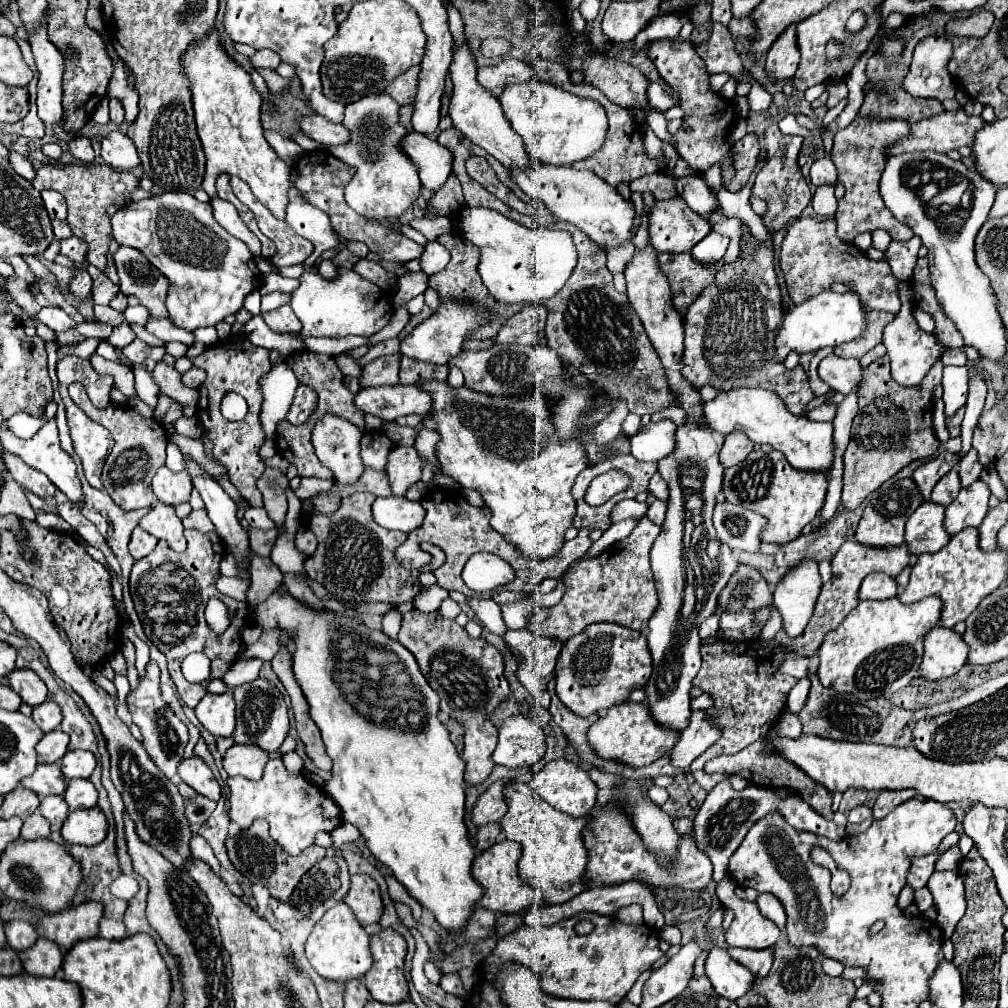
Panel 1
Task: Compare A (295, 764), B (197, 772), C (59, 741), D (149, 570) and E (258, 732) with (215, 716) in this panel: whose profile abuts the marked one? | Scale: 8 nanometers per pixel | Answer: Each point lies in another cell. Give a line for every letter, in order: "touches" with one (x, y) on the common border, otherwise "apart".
A: apart
B: apart
C: apart
D: touches (201, 699)
E: touches (235, 712)

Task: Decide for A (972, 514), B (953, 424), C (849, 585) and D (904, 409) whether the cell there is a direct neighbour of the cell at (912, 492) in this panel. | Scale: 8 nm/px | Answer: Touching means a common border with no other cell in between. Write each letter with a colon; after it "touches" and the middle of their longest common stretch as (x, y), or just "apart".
A: apart
B: apart
C: touches (877, 546)
D: touches (875, 489)

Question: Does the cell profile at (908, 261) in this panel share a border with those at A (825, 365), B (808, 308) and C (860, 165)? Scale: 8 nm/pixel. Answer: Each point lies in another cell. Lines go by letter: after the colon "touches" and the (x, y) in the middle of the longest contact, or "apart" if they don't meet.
A: apart
B: apart
C: touches (904, 240)

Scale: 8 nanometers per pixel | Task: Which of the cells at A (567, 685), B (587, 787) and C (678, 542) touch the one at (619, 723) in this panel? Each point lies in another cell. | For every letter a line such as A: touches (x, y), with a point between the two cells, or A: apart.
A: touches (617, 704)
B: apart
C: touches (657, 720)

